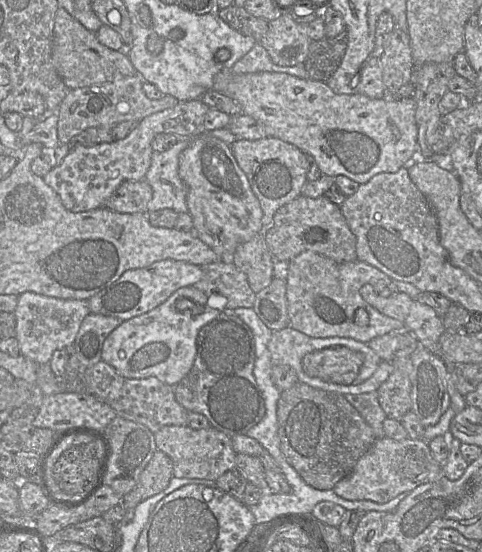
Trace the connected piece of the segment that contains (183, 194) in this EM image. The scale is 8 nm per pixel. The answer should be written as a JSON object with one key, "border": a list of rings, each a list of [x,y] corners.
{"border":[[[182,138],[162,152],[153,151],[151,165],[144,178],[153,189],[148,212],[165,208],[173,209],[178,214],[188,212],[188,190],[179,176],[178,168],[180,155],[192,138]]]}

